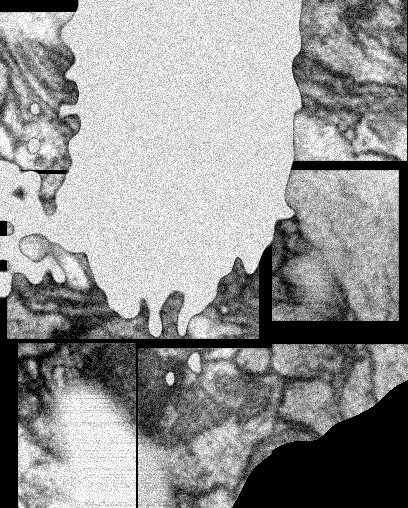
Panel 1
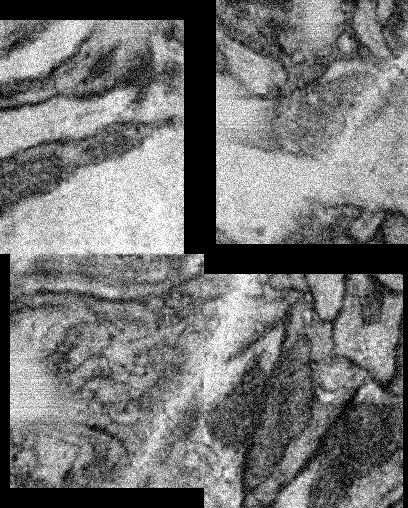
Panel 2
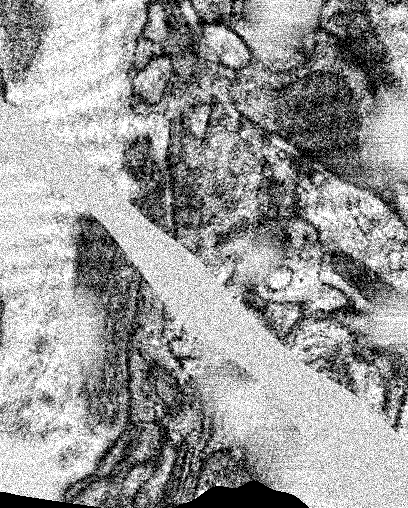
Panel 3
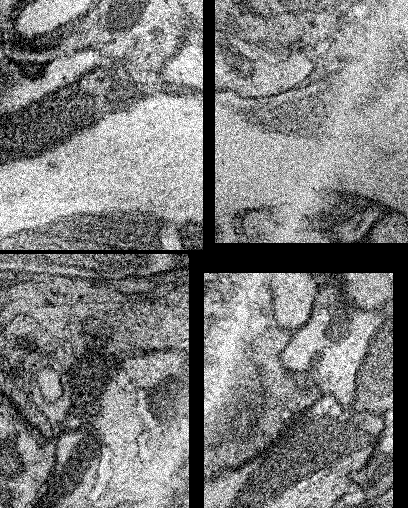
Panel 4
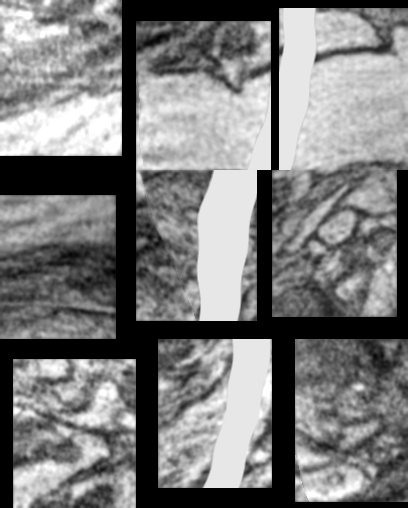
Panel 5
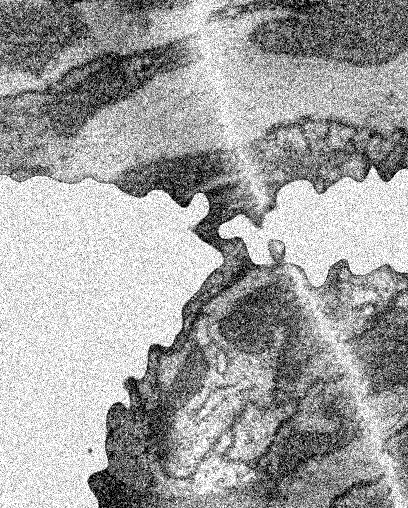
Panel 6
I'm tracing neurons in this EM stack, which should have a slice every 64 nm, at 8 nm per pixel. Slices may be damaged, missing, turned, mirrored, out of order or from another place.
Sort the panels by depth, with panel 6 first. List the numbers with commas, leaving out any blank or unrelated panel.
6, 2, 4, 3, 5, 1

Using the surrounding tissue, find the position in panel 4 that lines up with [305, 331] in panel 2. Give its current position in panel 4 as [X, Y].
[260, 326]

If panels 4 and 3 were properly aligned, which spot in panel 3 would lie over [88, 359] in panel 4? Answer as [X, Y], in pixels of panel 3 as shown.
[260, 235]

